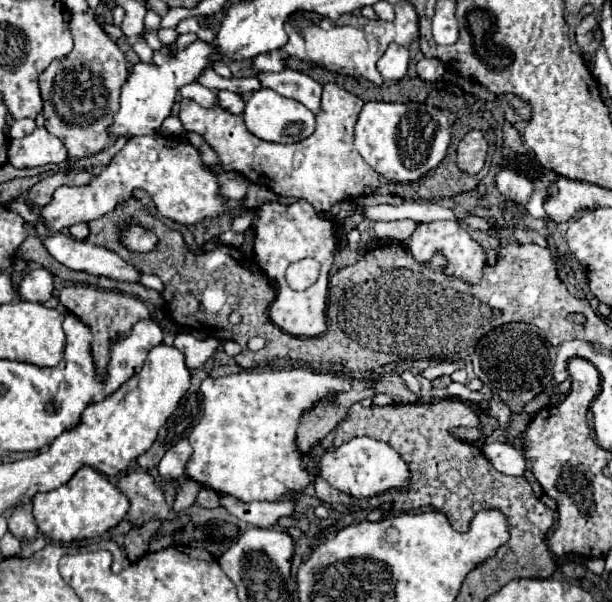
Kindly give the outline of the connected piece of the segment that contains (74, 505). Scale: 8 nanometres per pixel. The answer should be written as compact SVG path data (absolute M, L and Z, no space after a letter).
M89 466L77 470L67 484L45 494L35 494L33 498L33 516L37 528L57 542L73 542L103 536L125 518L127 510L129 500L119 492L119 488L111 484L105 474Z

